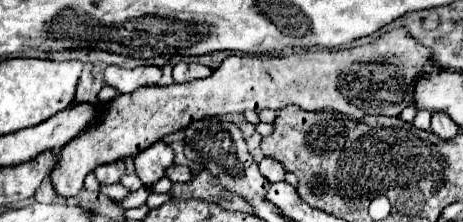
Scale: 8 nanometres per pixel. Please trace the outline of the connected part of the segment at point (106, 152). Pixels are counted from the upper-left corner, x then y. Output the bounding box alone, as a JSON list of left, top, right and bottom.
[50,28,434,198]

